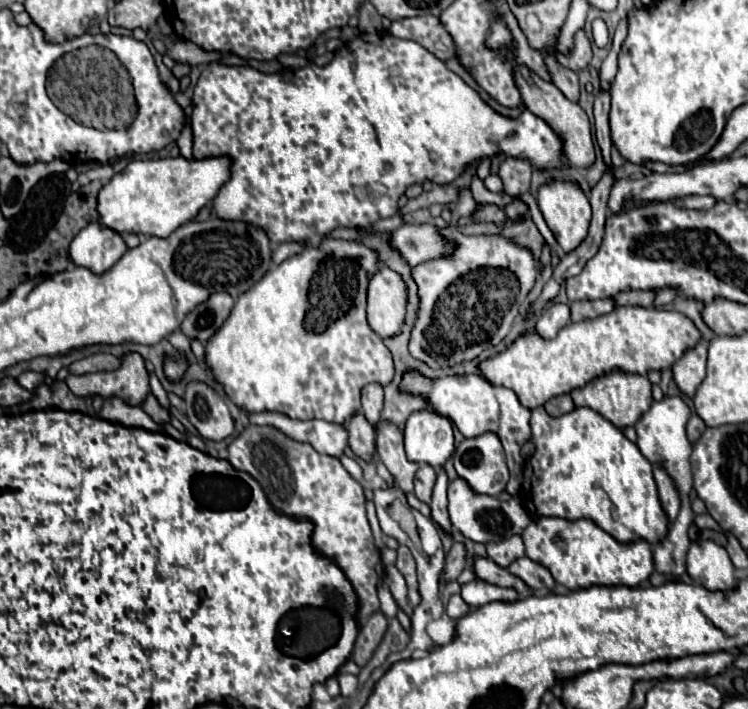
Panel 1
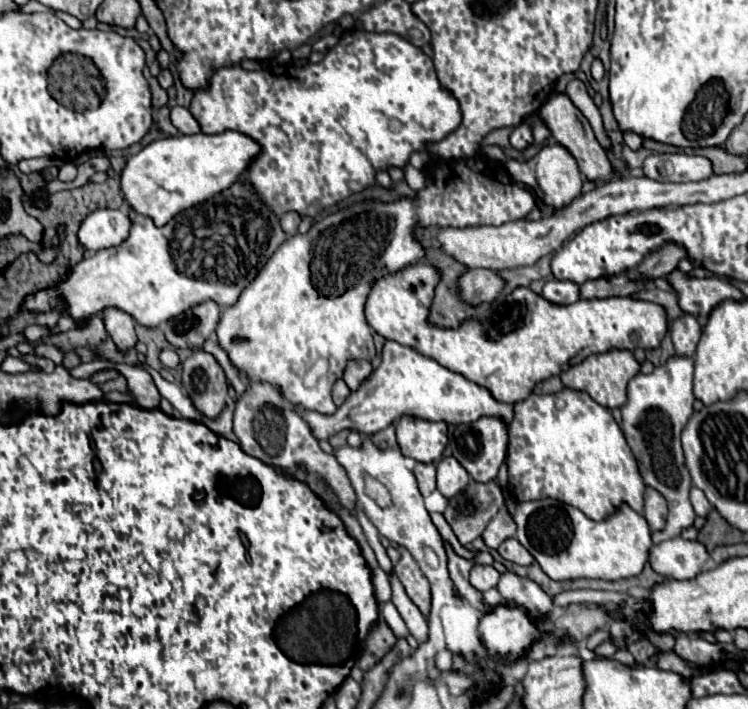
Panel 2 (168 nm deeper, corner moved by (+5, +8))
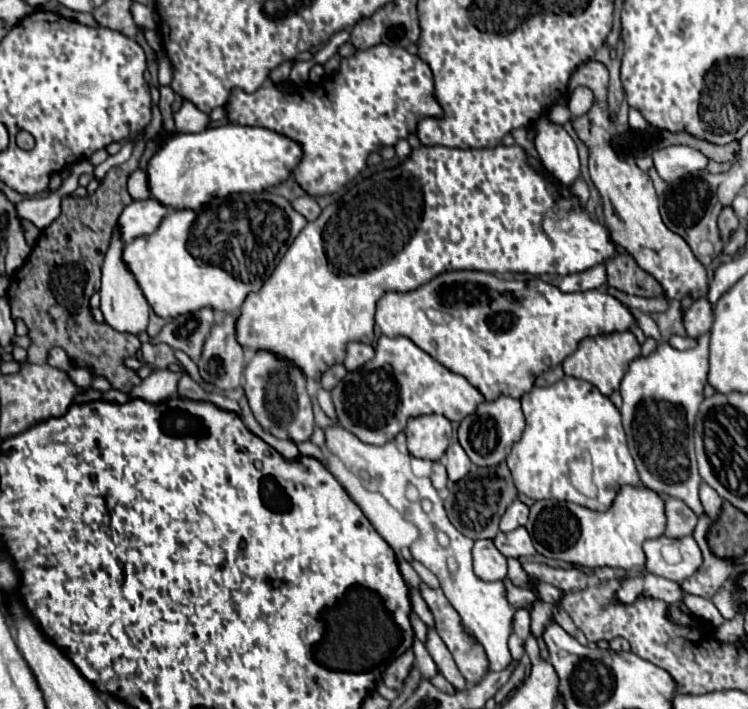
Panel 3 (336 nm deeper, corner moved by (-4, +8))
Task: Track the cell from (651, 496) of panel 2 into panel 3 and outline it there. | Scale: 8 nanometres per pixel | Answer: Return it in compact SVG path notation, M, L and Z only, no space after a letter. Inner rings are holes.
M665 498L665 506L667 506L667 528L665 528L665 536L667 538L683 538L683 536L691 536L695 526L697 526L697 516L693 516L693 510L681 502L679 498Z

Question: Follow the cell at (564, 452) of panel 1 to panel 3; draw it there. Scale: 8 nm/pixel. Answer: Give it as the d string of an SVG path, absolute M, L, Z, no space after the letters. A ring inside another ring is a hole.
M563 376L551 386L533 386L521 396L521 406L525 430L521 440L513 444L507 456L507 466L513 474L519 494L525 494L533 500L555 498L575 502L585 508L605 512L623 484L639 484L639 474L621 426L621 414L615 404L591 382ZM579 456L589 456L593 466L591 482L597 486L597 498L593 500L579 494L567 480L567 460Z

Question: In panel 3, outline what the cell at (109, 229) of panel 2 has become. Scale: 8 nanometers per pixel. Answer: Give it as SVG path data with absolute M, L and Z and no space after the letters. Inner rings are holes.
M153 196L147 200L135 200L131 202L123 214L119 216L119 228L125 242L131 242L139 236L153 234L161 220L165 218L167 208L157 202Z

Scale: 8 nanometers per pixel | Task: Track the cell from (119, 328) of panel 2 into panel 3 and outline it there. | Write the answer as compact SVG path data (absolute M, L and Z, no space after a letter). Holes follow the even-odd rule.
M119 228L113 230L113 236L111 236L111 244L105 252L105 262L103 262L103 276L101 276L101 312L105 316L105 322L119 330L119 332L129 332L129 334L139 334L147 328L147 320L149 320L149 304L137 284L137 278L135 274L131 272L131 268L125 264L123 260L123 238L121 238L121 232Z

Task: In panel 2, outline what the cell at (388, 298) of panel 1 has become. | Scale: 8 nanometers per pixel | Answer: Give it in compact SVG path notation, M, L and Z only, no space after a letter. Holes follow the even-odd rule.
M424 262L408 264L394 274L386 274L378 278L372 284L366 300L368 324L380 336L400 342L404 346L416 348L418 352L438 360L442 366L450 368L452 372L458 372L464 378L488 388L496 400L508 402L508 404L526 400L538 382L548 380L552 376L560 376L570 366L576 366L578 362L586 360L590 354L602 354L610 350L634 352L636 348L654 350L654 348L660 348L660 342L668 332L666 308L654 302L644 302L628 296L628 298L604 298L604 300L578 300L570 306L554 306L546 302L542 296L534 294L530 288L516 288L506 298L506 304L498 310L498 314L488 324L464 322L458 330L440 330L426 324L428 304L432 300L436 282L438 278L434 268Z

